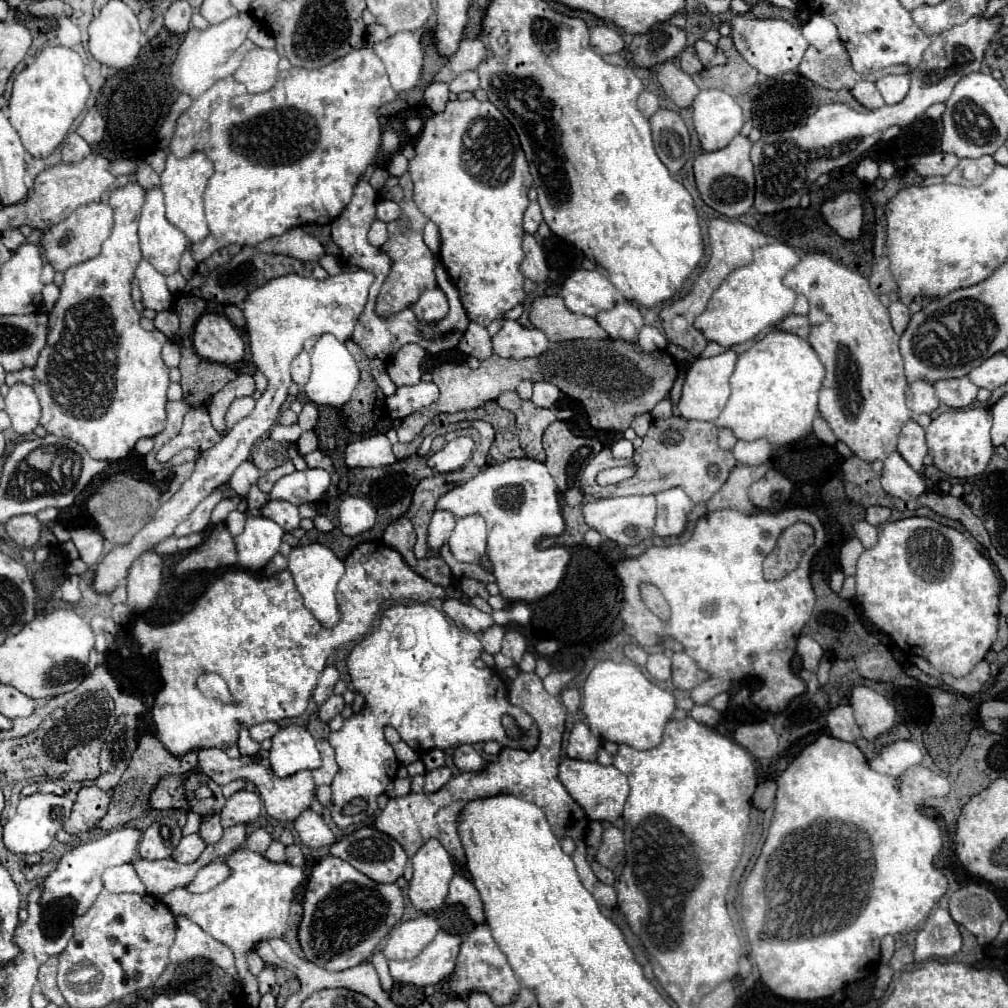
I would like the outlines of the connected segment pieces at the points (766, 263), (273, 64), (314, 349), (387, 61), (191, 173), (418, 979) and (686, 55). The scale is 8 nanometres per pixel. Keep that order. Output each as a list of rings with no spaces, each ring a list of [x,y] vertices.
[[[769,244],[755,250],[751,264],[733,270],[723,284],[713,292],[705,312],[695,318],[695,328],[703,332],[709,342],[717,342],[725,348],[753,340],[765,332],[773,322],[791,312],[797,294],[783,286],[783,276],[799,262],[799,254],[787,244]]]
[[[253,48],[251,52],[245,54],[243,64],[237,68],[233,78],[245,84],[245,88],[251,94],[265,92],[275,84],[275,78],[279,72],[277,62],[279,62],[279,54],[275,50]]]
[[[323,334],[323,336],[309,336],[309,338],[305,340],[305,344],[303,344],[303,350],[309,352],[311,366],[313,366],[313,372],[311,367],[311,378],[309,378],[307,384],[304,384],[303,388],[307,398],[309,398],[313,404],[317,404],[317,406],[343,406],[343,404],[351,398],[351,392],[355,390],[355,386],[357,386],[357,382],[359,382],[359,368],[357,368],[353,356],[349,354],[349,350],[345,348],[345,344],[339,342],[339,340],[337,340],[335,336],[331,336],[331,334]]]
[[[399,32],[373,46],[375,54],[383,60],[389,82],[395,92],[411,90],[421,74],[423,46],[419,34]]]
[[[193,152],[185,158],[175,158],[173,154],[169,154],[167,166],[161,174],[161,190],[165,194],[167,220],[173,226],[177,226],[191,242],[201,242],[209,234],[203,214],[203,192],[211,176],[213,176],[213,164],[205,156],[205,152]]]
[[[439,932],[433,938],[433,942],[413,960],[389,962],[391,976],[401,984],[415,984],[415,986],[439,984],[453,974],[459,946],[461,946],[459,934]]]
[[[689,46],[689,48],[685,48],[685,50],[681,52],[679,62],[681,62],[681,70],[687,72],[687,74],[697,74],[697,72],[703,70],[703,64],[701,64],[701,60],[697,58],[697,52],[695,52],[693,46]]]

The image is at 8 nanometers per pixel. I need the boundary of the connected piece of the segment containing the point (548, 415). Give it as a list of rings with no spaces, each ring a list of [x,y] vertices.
[[[503,392],[497,398],[497,404],[501,408],[507,408],[517,418],[517,434],[521,448],[529,458],[545,460],[545,452],[541,446],[541,436],[545,428],[555,422],[555,410],[557,408],[539,408],[531,400],[521,400],[517,392]]]

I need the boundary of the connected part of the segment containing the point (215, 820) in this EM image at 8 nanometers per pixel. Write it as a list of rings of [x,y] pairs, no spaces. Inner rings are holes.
[[[213,814],[213,816],[207,816],[203,822],[201,822],[201,828],[199,828],[199,836],[205,840],[205,844],[213,844],[221,838],[223,834],[223,828],[219,824],[219,816]]]

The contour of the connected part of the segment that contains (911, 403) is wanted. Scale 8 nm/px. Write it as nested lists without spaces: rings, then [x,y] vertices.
[[[915,380],[907,384],[907,406],[915,414],[931,414],[939,406],[939,398],[933,390],[933,384],[927,380]]]

